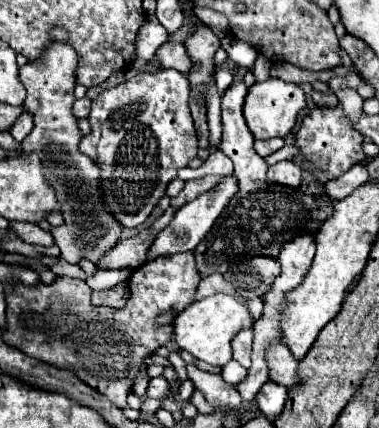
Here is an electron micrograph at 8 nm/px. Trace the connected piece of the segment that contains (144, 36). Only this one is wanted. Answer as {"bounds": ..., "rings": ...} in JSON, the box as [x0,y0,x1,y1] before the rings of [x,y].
{"bounds":[125,16,166,80],"rings":[[[148,16],[148,20],[144,22],[144,26],[138,32],[136,38],[136,62],[125,74],[125,80],[130,79],[134,75],[142,72],[142,68],[152,60],[154,52],[166,42],[166,28],[158,22],[156,16]]]}

